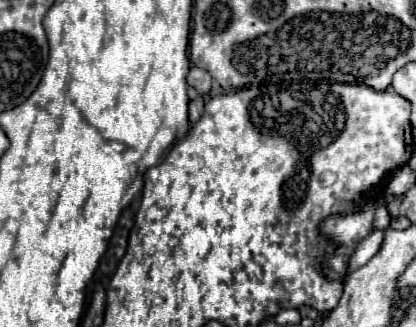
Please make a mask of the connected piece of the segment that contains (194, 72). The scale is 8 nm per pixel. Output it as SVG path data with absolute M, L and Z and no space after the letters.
M192 66L190 72L188 72L188 76L186 76L186 82L188 82L190 86L194 86L200 94L206 94L206 92L210 92L212 76L210 76L206 70L202 70L202 68L198 68L198 66Z

